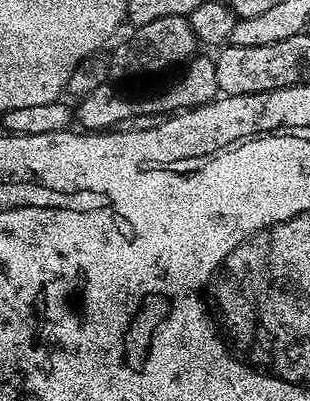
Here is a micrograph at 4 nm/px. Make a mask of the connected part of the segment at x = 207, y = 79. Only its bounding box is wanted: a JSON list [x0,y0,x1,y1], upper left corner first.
[75,53,220,133]

